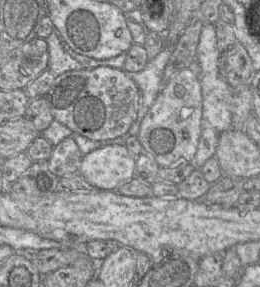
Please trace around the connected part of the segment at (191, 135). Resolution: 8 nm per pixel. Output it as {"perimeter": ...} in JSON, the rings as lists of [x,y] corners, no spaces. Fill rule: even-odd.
{"perimeter":[[[184,68],[168,81],[141,122],[137,136],[143,153],[153,157],[160,167],[191,162],[201,134],[202,109],[201,82],[189,68]]]}

